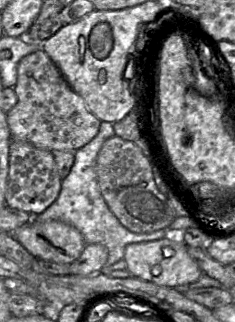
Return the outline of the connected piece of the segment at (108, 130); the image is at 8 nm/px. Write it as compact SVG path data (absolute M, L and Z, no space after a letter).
M101 122L97 135L88 144L75 152L74 164L67 177L62 180L57 199L41 214L34 216L37 223L57 220L75 227L82 234L86 245L104 245L108 250L108 258L103 268L123 259L125 247L131 243L174 237L174 232L169 227L151 233L133 233L118 221L107 206L98 186L96 163L103 144L113 136L115 136L113 123Z

